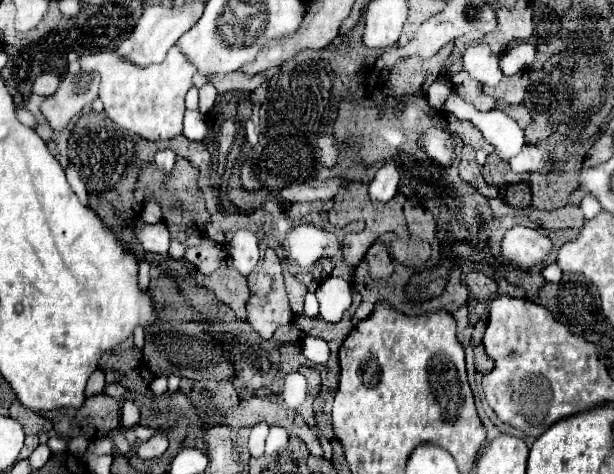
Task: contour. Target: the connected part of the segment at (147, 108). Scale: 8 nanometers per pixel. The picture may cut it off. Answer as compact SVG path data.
M174 46L166 60L160 64L138 66L124 60L118 52L98 52L80 56L82 70L100 76L100 100L104 102L106 116L124 130L130 130L146 140L168 140L182 134L184 96L192 88L192 76L196 68Z

